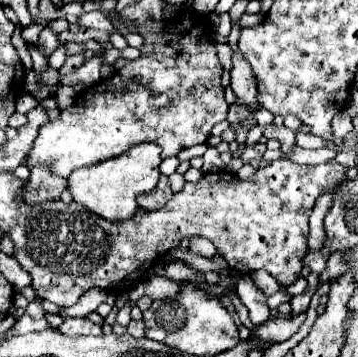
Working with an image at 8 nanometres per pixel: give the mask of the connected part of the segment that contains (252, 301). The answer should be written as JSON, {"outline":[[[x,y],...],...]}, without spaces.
{"outline":[[[245,275],[237,281],[235,285],[237,293],[239,293],[239,299],[247,305],[249,309],[249,317],[251,317],[251,323],[253,325],[263,325],[269,317],[271,317],[271,309],[267,307],[267,297],[265,293]]]}

